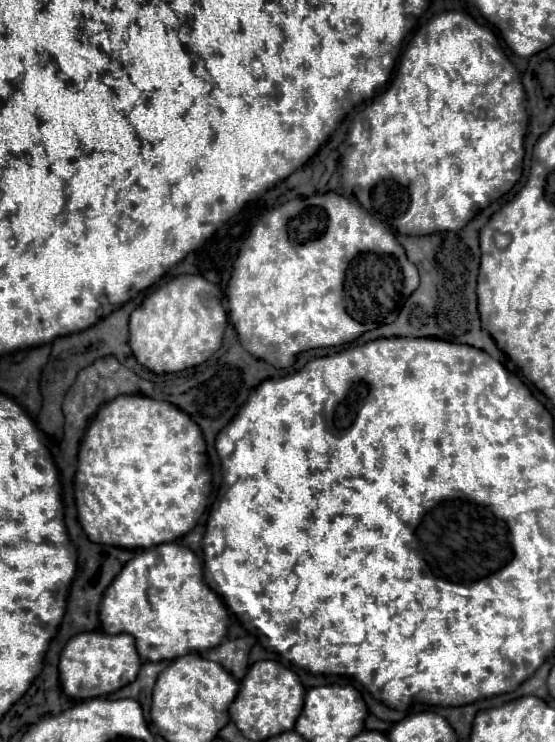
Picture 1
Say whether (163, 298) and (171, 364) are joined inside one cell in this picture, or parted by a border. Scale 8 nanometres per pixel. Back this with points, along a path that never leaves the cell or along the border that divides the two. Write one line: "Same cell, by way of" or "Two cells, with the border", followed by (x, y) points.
Same cell, by way of (185, 310), (174, 363)

